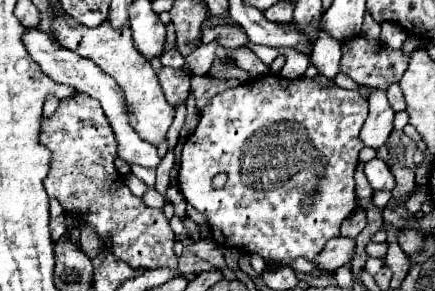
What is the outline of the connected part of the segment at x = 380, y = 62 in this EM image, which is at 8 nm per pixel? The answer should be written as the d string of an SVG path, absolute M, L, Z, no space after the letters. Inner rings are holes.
M363 36L343 42L341 50L341 72L369 88L389 88L389 84L399 82L409 62L401 50L381 48L375 52Z

